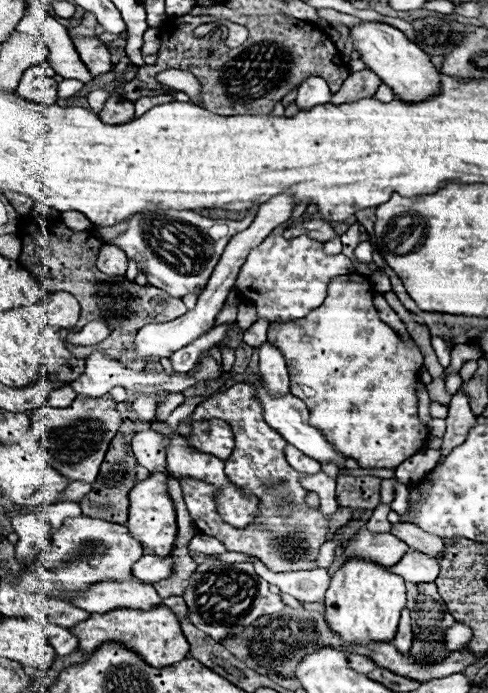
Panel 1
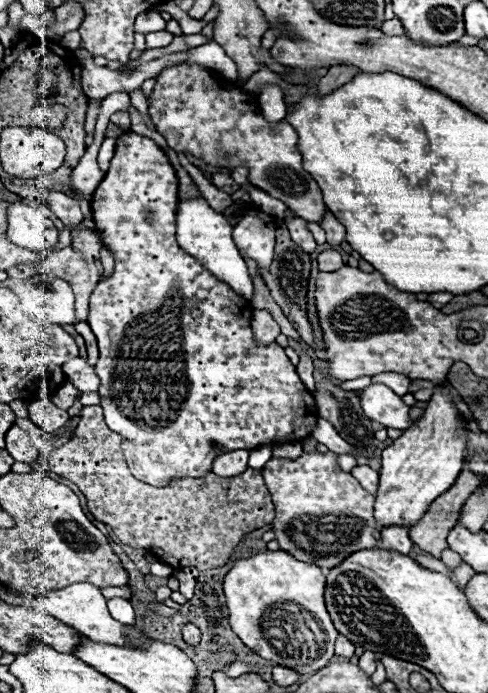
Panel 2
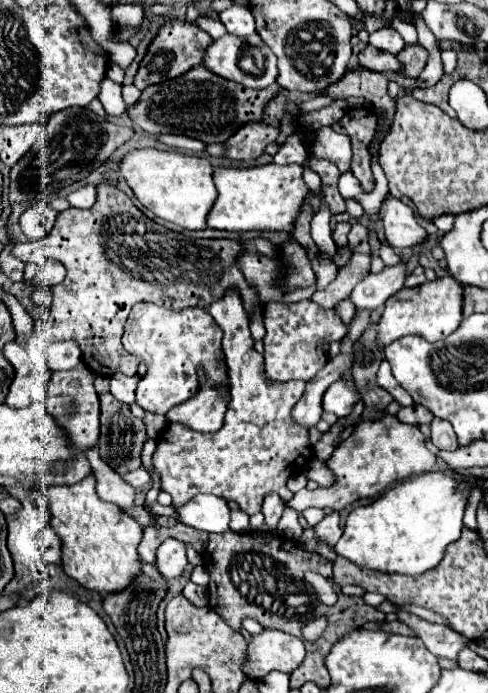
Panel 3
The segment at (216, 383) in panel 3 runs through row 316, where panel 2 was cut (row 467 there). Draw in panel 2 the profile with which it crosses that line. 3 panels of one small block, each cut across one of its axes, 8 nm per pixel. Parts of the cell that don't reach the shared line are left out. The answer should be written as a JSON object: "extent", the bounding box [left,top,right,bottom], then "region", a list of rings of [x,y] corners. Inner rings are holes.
{"extent":[88,130,318,488],"region":[[[132,130],[124,132],[116,138],[116,152],[110,162],[110,170],[106,172],[104,180],[92,194],[92,214],[96,222],[96,232],[100,236],[100,242],[104,248],[108,248],[116,260],[114,274],[100,282],[92,296],[90,296],[90,312],[88,312],[88,324],[92,332],[98,338],[100,358],[96,364],[96,374],[100,376],[100,406],[104,408],[104,418],[110,430],[118,432],[122,436],[122,452],[126,458],[126,464],[130,472],[152,486],[164,488],[180,478],[204,478],[208,472],[212,472],[212,462],[222,452],[232,450],[254,450],[264,444],[282,444],[282,442],[298,442],[298,438],[308,436],[308,426],[316,424],[318,412],[314,396],[306,390],[306,386],[300,382],[296,368],[290,364],[288,356],[278,344],[258,344],[254,340],[254,332],[250,328],[252,320],[252,306],[248,300],[238,296],[228,284],[212,276],[210,270],[206,270],[196,258],[186,254],[178,242],[176,242],[176,210],[178,208],[178,180],[174,174],[172,164],[168,162],[168,156],[156,146],[154,140],[140,136]]]}

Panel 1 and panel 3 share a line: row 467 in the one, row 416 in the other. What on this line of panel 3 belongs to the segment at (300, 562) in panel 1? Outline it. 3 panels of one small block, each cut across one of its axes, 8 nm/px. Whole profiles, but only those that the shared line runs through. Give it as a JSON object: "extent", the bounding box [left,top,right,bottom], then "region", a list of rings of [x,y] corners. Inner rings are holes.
{"extent":[152,286,310,514],"region":[[[236,286],[228,288],[222,298],[212,302],[208,306],[210,316],[216,320],[216,324],[224,332],[222,340],[222,352],[228,360],[228,376],[230,376],[230,404],[226,410],[224,426],[218,432],[204,434],[190,428],[184,428],[182,424],[168,424],[164,434],[158,440],[156,452],[152,456],[154,468],[160,472],[162,478],[162,490],[166,490],[172,496],[172,506],[180,508],[184,506],[192,496],[196,494],[214,494],[222,496],[228,502],[236,502],[246,514],[256,514],[262,508],[262,500],[268,492],[280,494],[286,502],[292,498],[292,492],[286,488],[286,480],[292,474],[298,474],[310,456],[310,442],[308,432],[304,428],[296,428],[292,424],[292,404],[302,396],[304,382],[292,380],[292,382],[272,382],[264,372],[264,358],[254,350],[254,338],[250,336],[248,328],[248,314],[244,310],[244,300],[240,296],[240,290]]]}

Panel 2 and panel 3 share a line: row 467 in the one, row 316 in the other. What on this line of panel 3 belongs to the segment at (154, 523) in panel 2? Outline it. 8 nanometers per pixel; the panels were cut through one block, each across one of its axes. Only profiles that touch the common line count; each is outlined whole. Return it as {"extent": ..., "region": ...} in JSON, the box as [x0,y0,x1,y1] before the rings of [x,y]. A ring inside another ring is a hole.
{"extent":[12,184,258,376],"region":[[[98,184],[96,186],[98,198],[96,204],[88,210],[68,208],[58,214],[54,228],[38,242],[16,244],[12,254],[22,262],[38,262],[42,258],[56,258],[66,266],[66,278],[52,286],[54,302],[50,310],[50,318],[44,324],[44,338],[48,342],[56,340],[76,340],[82,348],[82,362],[92,368],[98,376],[112,376],[122,372],[126,376],[134,376],[138,370],[138,358],[128,354],[122,348],[122,328],[128,318],[128,312],[138,302],[152,302],[170,310],[182,310],[188,306],[208,308],[224,288],[232,284],[240,284],[240,292],[244,292],[244,306],[248,314],[252,306],[258,304],[256,292],[250,290],[248,282],[244,280],[242,272],[236,268],[236,256],[242,252],[240,242],[224,240],[224,238],[188,238],[182,232],[172,232],[154,220],[150,220],[142,210],[134,206],[134,202],[116,186],[112,184]]]}

